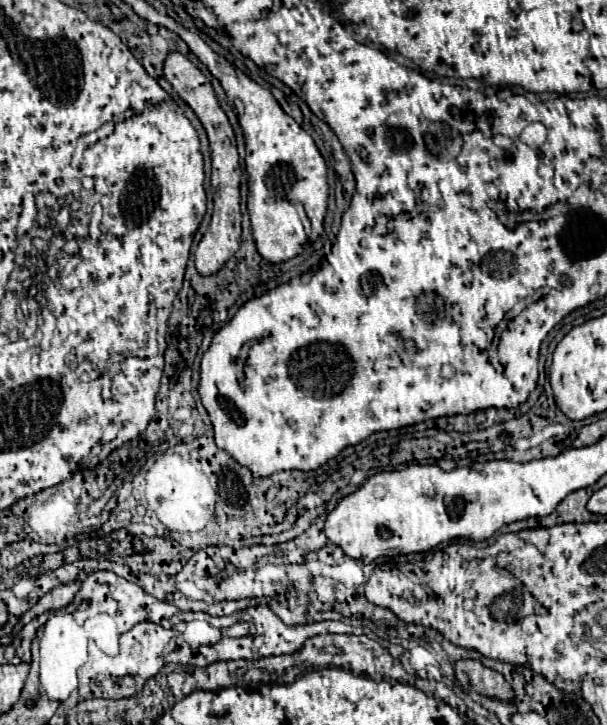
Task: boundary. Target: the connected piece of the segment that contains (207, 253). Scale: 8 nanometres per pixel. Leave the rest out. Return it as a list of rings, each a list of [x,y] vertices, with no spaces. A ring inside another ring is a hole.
[[[170,52],[166,56],[164,62],[164,78],[172,84],[174,92],[194,110],[194,114],[198,116],[198,120],[202,122],[208,140],[210,140],[210,150],[212,150],[212,188],[214,188],[214,212],[212,212],[212,220],[210,220],[210,228],[206,230],[206,234],[202,236],[198,248],[196,248],[196,270],[204,276],[214,274],[222,268],[222,264],[238,250],[240,246],[240,222],[242,222],[242,214],[240,214],[240,160],[238,160],[238,152],[236,152],[236,138],[234,138],[234,130],[224,114],[224,110],[220,108],[214,90],[210,86],[210,82],[206,80],[206,76],[180,52]]]

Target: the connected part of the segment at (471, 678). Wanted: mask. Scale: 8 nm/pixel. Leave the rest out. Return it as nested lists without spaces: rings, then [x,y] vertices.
[[[458,660],[454,664],[456,680],[468,692],[478,692],[482,696],[512,700],[514,692],[512,686],[500,676],[496,670],[486,668],[480,660]]]

